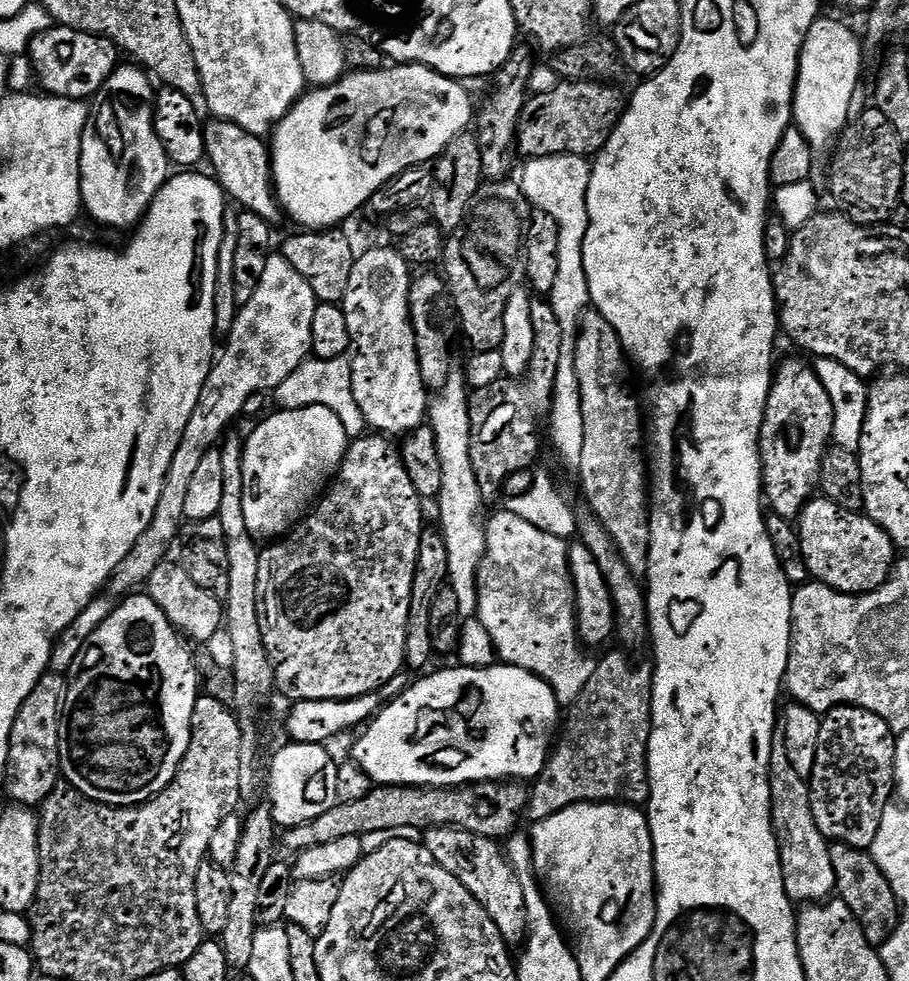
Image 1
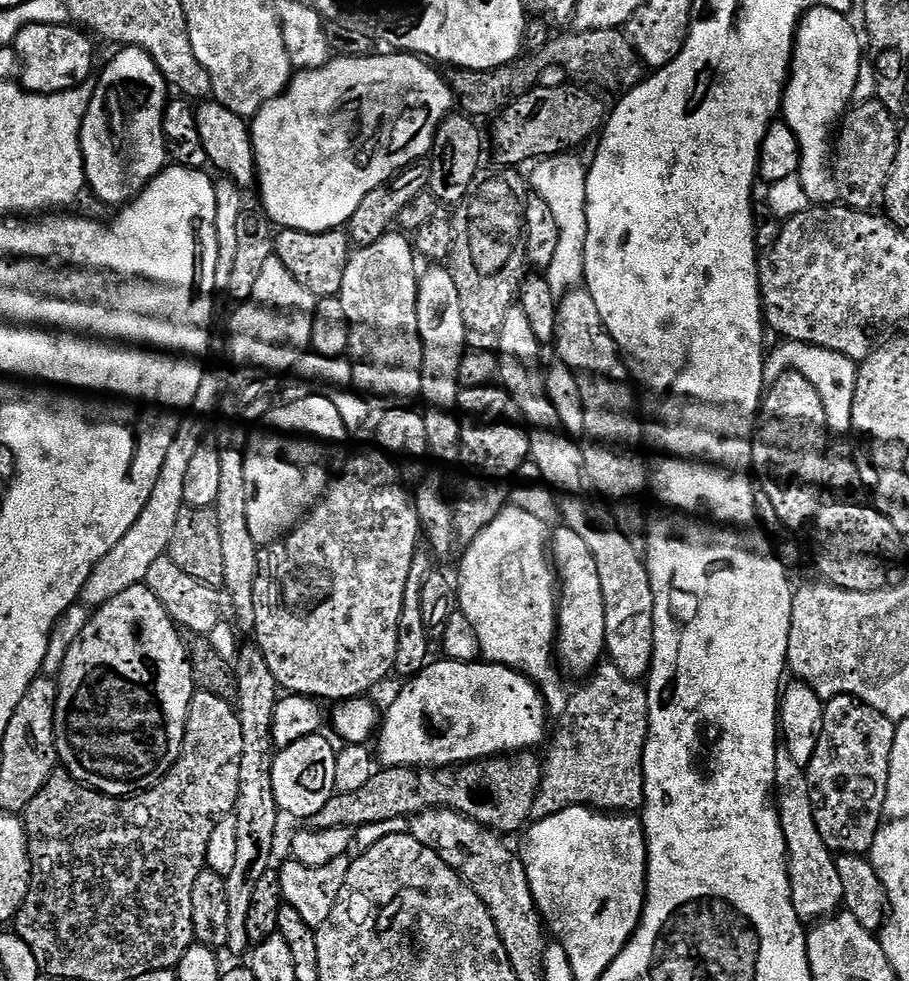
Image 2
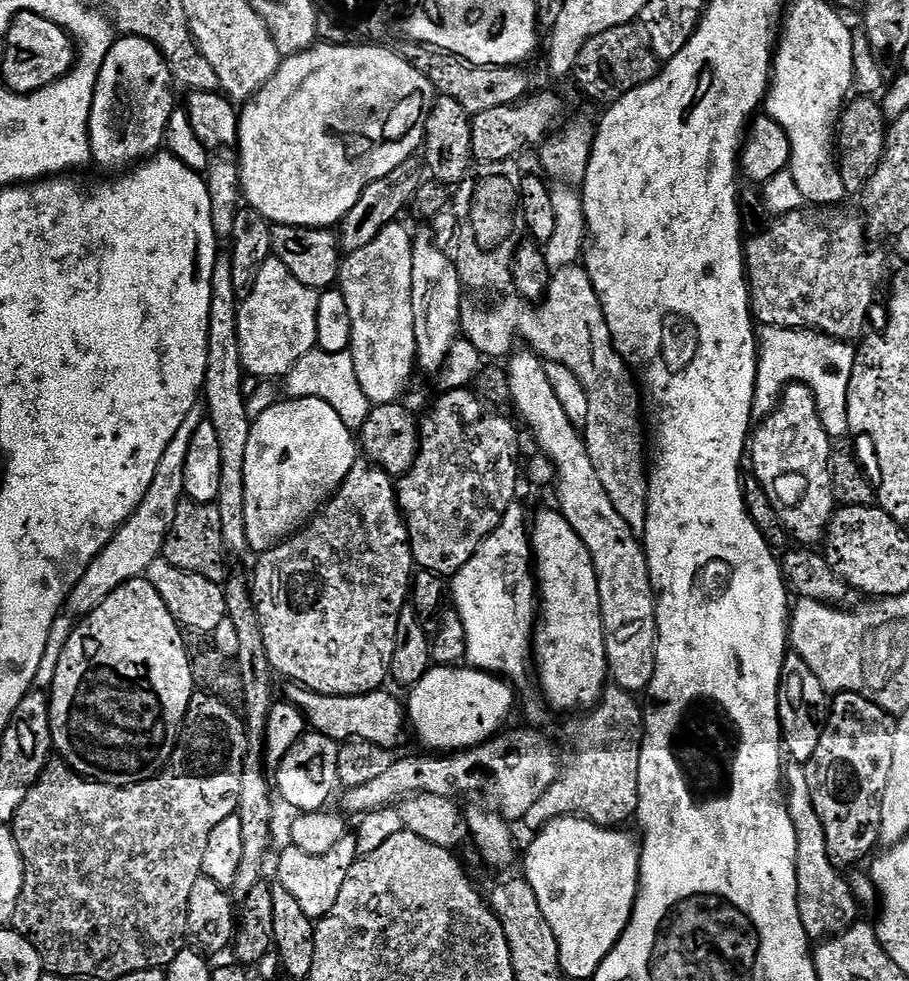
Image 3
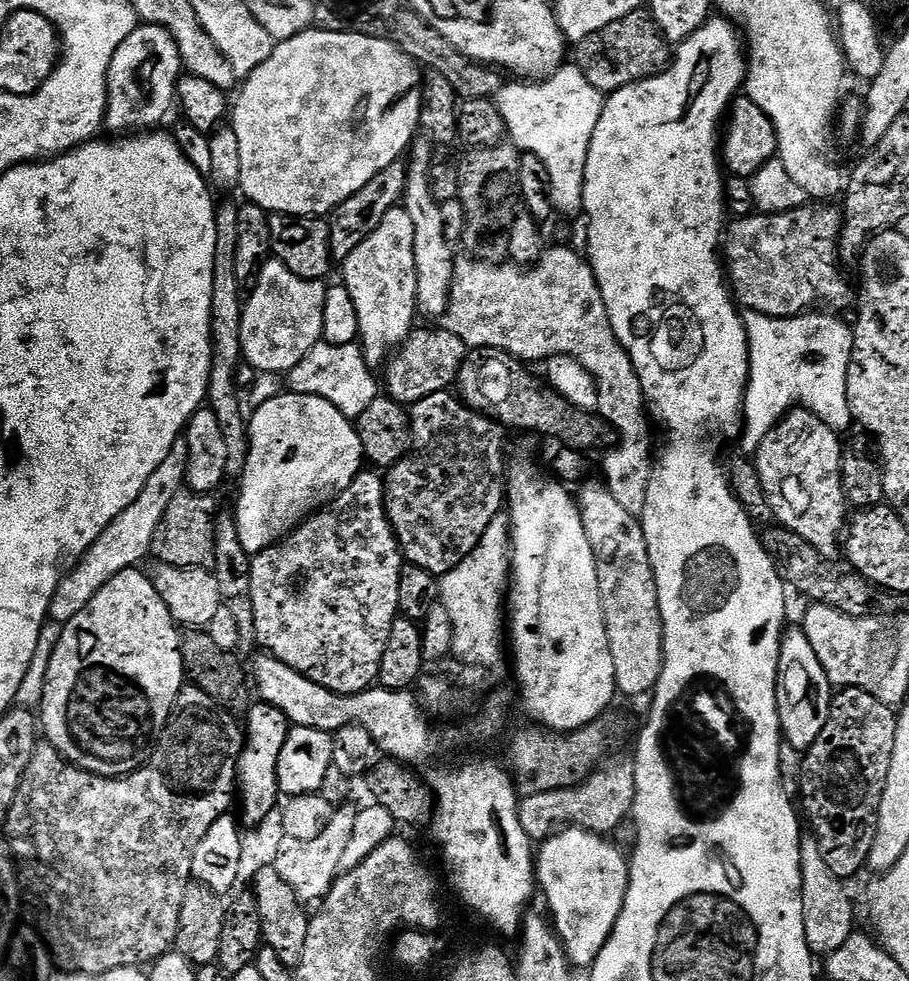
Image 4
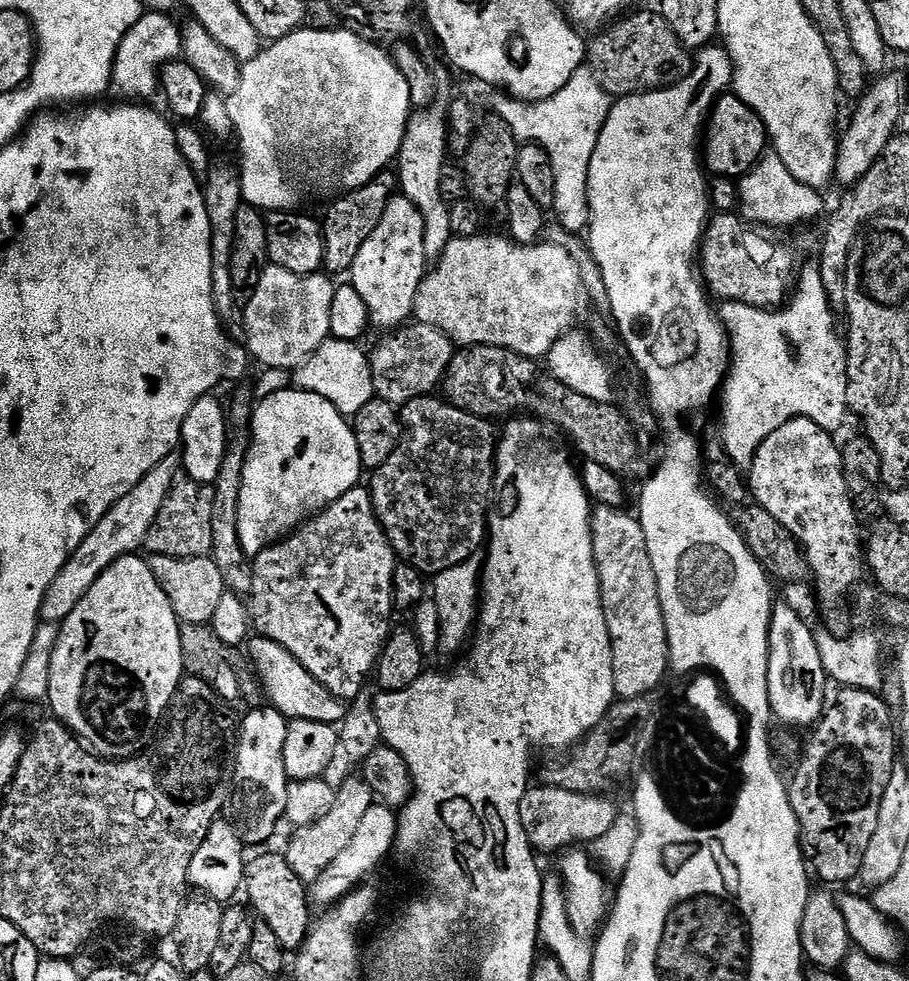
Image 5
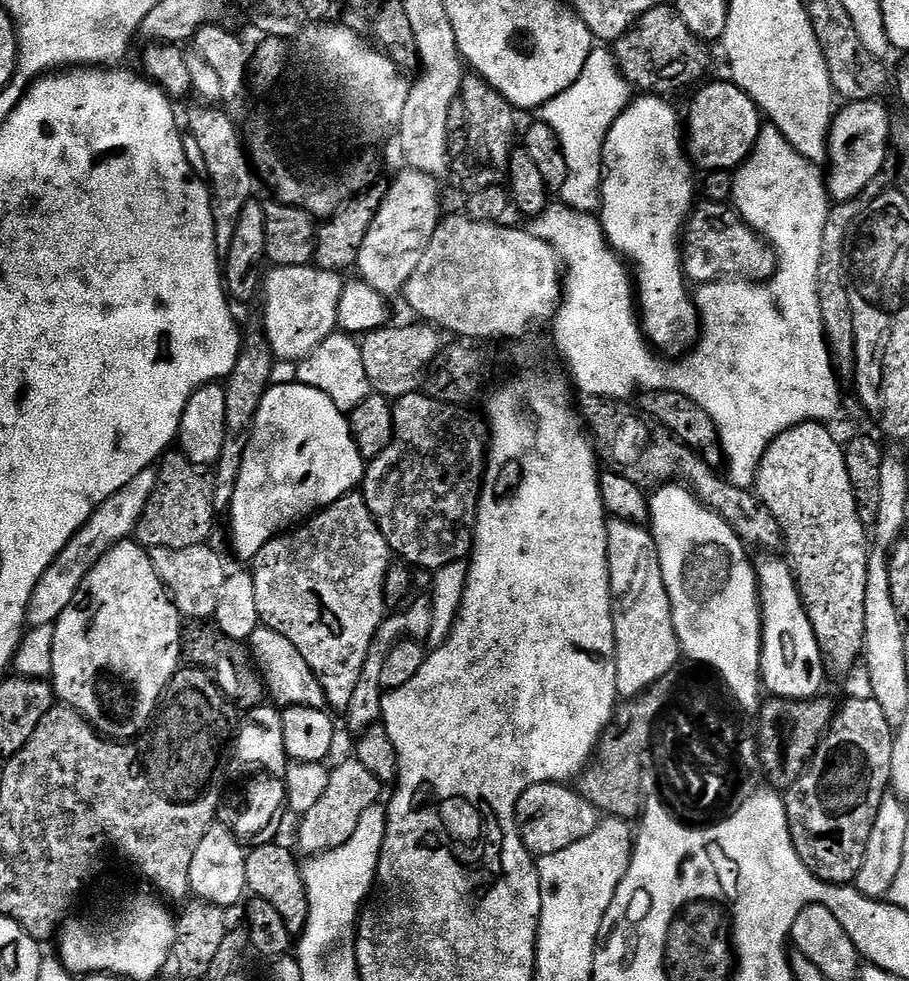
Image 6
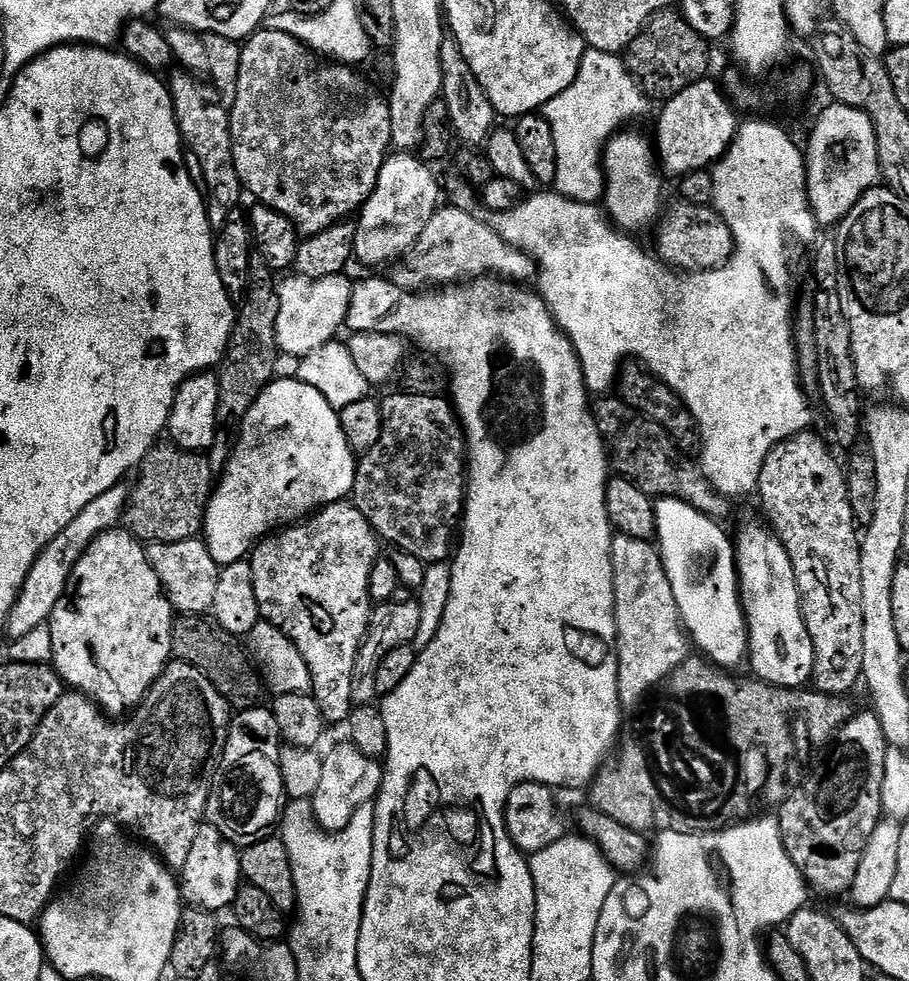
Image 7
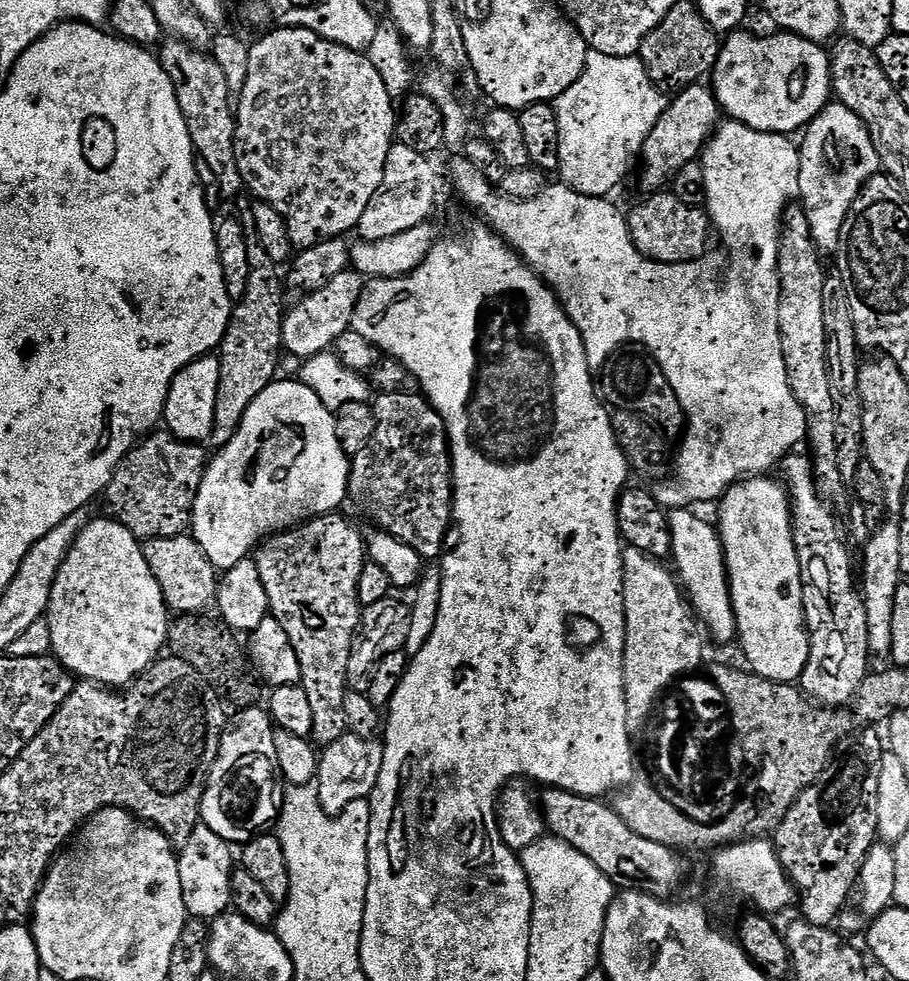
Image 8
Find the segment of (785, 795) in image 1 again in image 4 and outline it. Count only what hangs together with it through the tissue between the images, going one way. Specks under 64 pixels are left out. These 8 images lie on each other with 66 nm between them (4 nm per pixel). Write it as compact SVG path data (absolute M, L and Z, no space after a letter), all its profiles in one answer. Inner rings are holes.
M808 834L800 841L800 915L804 919L804 947L816 956L827 958L843 946L846 938L854 935L856 912L852 900L844 889L845 881L826 866L826 858L818 846L815 835Z

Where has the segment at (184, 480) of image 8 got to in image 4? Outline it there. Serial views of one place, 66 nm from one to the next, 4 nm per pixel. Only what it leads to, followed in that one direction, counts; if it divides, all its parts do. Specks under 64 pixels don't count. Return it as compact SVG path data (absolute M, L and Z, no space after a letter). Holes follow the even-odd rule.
M181 490L170 502L154 534L151 555L159 563L183 568L208 568L214 565L214 536L218 507L211 495Z

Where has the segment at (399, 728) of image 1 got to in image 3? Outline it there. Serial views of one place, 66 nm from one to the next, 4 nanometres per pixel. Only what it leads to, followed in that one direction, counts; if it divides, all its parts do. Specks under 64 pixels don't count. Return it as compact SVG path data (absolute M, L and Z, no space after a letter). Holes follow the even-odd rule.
M433 666L417 684L412 685L407 696L407 723L411 731L412 728L416 731L417 738L428 747L425 749L436 754L463 752L485 744L507 725L504 723L507 722L508 715L511 714L512 708L514 712L518 704L518 697L507 680L491 672L479 672L478 669L467 666Z

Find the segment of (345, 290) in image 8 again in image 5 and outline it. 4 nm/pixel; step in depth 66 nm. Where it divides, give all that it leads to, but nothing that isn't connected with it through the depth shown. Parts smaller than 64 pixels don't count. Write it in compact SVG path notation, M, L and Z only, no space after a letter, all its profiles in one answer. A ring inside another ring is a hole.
M275 266L264 269L262 278L252 295L248 297L244 308L244 338L249 357L261 360L264 368L286 368L295 370L300 367L322 342L329 339L332 327L330 326L330 306L334 306L334 294L337 285L332 284L333 277L328 274L315 272L309 276L290 274L290 270L282 270Z

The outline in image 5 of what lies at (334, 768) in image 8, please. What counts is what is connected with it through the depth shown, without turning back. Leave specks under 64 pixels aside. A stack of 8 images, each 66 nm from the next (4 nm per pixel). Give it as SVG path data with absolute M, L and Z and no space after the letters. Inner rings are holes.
M363 778L348 780L344 785L339 785L330 810L322 814L318 822L293 831L292 841L288 844L288 850L286 849L286 857L293 874L305 882L315 882L326 870L326 866L330 866L330 862L334 862L334 858L338 858L338 854L342 854L342 850L346 850L346 846L354 842L354 834L358 834L358 826L372 803L372 791Z

